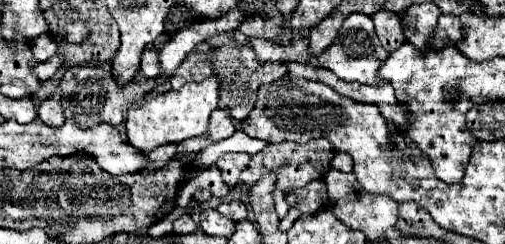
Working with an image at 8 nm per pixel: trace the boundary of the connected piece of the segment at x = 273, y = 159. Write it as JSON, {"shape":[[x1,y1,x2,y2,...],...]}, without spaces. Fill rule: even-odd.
{"shape":[[317,138,317,140,307,142,307,144,295,144,295,142,267,144,259,154,261,156,259,156,257,164,253,164,255,156,251,156,249,166,241,172,241,178,237,180,235,186,241,188,241,190,245,190,249,194,249,190,259,182,261,176,265,176,265,174,277,174,277,190,273,192,273,200,275,200,275,210,277,210,279,218,283,218,287,214,285,192,291,190,291,188,307,186,311,180,321,180,329,172,329,162,333,160,335,150,333,150,333,144,327,138]]}

